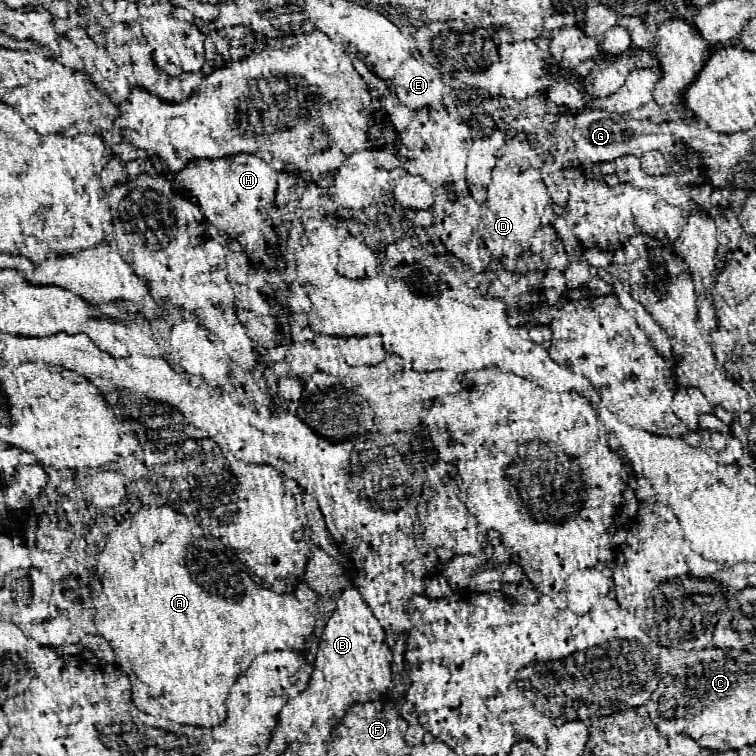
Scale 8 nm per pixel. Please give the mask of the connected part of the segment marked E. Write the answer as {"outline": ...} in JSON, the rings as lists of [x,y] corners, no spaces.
{"outline":[[[409,56],[403,66],[399,66],[391,84],[399,100],[411,112],[423,106],[439,106],[447,92],[447,86],[441,82],[441,74],[417,56]]]}

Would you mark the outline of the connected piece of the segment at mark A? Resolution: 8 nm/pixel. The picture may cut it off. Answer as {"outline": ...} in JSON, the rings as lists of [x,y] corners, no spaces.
{"outline":[[[147,506],[141,508],[137,514],[133,514],[127,520],[121,520],[111,536],[107,538],[103,550],[97,556],[97,572],[101,578],[101,592],[95,598],[95,608],[93,608],[93,626],[99,636],[103,636],[109,646],[113,648],[119,668],[127,674],[127,680],[131,684],[131,700],[137,710],[155,714],[179,724],[189,724],[189,726],[215,726],[225,718],[225,696],[229,690],[231,680],[247,666],[249,658],[261,648],[297,648],[305,636],[311,636],[317,626],[317,612],[307,610],[293,594],[279,594],[267,586],[261,586],[253,582],[253,578],[239,568],[229,556],[225,546],[213,538],[213,536],[193,536],[189,522],[183,514],[177,514],[171,506]]]}

